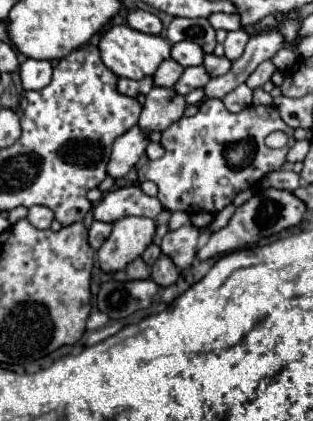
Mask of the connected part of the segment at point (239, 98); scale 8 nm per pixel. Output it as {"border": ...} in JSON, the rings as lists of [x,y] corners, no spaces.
{"border":[[[239,85],[237,89],[233,89],[231,93],[227,93],[227,95],[223,97],[223,103],[225,103],[225,107],[227,107],[229,111],[239,113],[239,111],[243,111],[245,107],[251,105],[251,97],[253,97],[253,91],[251,91],[247,85]]]}

